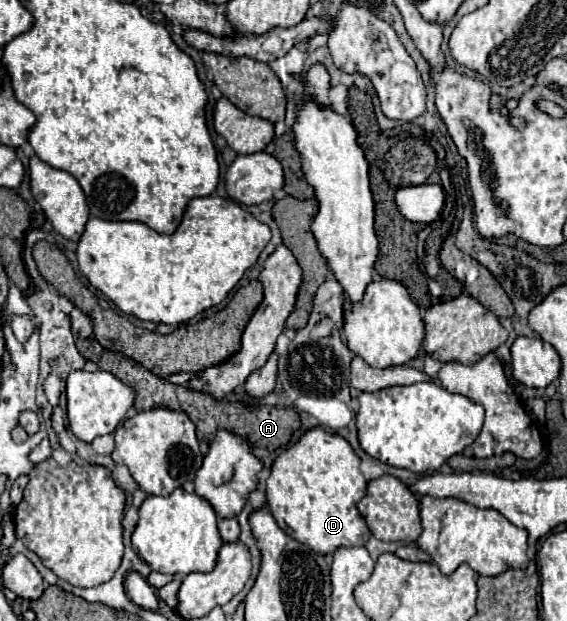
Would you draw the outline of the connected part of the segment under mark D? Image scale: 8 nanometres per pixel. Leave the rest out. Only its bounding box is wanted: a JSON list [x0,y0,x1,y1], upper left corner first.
[266,427,370,555]

